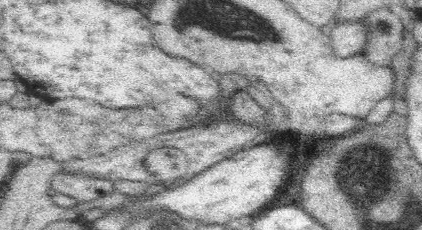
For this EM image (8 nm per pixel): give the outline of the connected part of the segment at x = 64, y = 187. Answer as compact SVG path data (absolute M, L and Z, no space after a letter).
M59 171L51 177L49 187L56 193L62 193L75 199L77 202L93 201L113 193L112 180L99 179L85 175L85 173L69 173L68 171Z

